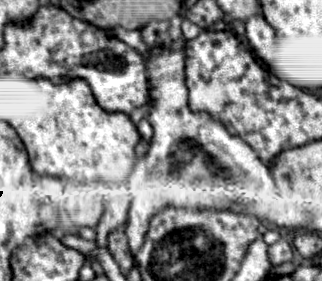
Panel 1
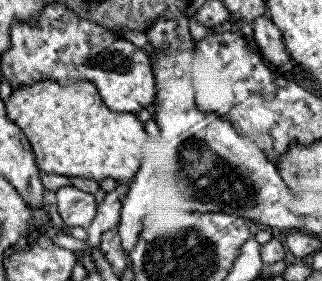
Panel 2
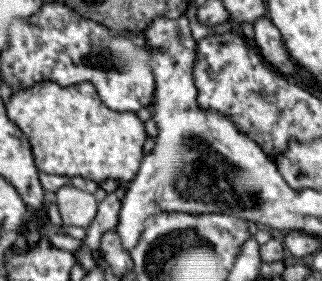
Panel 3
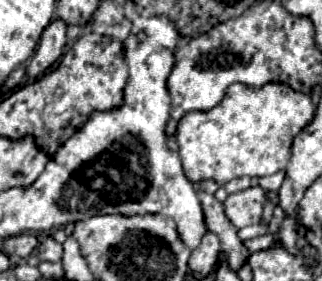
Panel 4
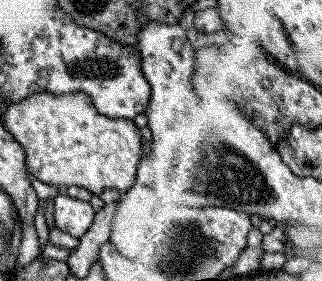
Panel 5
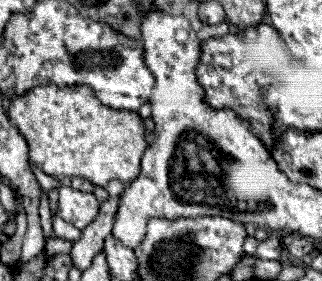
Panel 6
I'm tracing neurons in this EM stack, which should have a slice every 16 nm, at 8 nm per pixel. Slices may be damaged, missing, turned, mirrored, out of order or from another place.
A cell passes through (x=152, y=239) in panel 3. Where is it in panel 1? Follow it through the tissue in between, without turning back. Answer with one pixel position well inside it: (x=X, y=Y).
(x=189, y=257)

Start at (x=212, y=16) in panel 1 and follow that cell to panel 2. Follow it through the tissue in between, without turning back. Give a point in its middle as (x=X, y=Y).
(x=213, y=13)

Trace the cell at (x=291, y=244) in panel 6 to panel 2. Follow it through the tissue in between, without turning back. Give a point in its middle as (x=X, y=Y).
(x=301, y=244)

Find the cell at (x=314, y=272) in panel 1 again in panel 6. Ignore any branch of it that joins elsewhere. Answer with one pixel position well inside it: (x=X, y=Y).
(x=290, y=275)

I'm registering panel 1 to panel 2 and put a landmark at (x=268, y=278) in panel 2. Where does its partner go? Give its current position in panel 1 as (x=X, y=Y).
(x=275, y=279)

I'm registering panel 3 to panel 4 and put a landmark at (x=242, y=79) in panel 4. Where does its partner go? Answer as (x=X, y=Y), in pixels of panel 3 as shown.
(x=79, y=79)

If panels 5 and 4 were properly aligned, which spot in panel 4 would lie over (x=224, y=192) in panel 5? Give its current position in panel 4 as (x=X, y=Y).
(x=101, y=201)

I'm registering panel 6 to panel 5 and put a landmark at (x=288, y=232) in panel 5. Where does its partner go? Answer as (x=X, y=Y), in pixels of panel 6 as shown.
(x=284, y=240)

